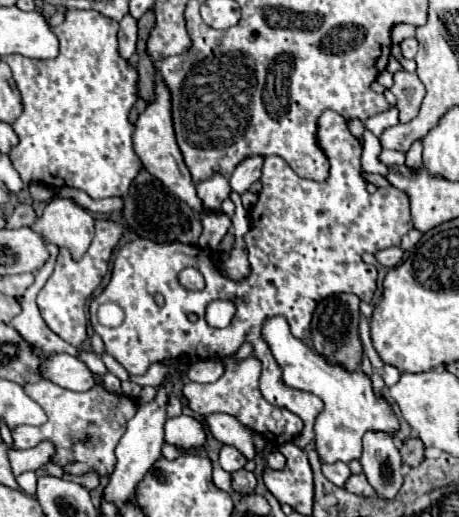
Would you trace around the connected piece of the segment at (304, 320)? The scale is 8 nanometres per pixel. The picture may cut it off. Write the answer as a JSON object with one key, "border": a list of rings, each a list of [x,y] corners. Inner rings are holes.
{"border":[[[323,112],[317,122],[317,142],[327,152],[327,158],[331,160],[331,172],[325,182],[313,182],[307,178],[299,178],[293,174],[291,166],[279,158],[279,156],[267,156],[263,166],[263,178],[261,178],[261,192],[257,204],[251,208],[251,230],[245,234],[247,244],[247,256],[249,256],[249,276],[243,280],[231,280],[223,278],[213,254],[205,248],[181,244],[181,242],[155,242],[149,238],[137,238],[129,244],[125,244],[113,264],[113,274],[107,290],[103,290],[97,298],[91,302],[91,326],[97,330],[97,334],[103,338],[107,354],[111,354],[131,376],[141,376],[147,372],[151,364],[163,362],[163,360],[179,360],[187,364],[195,364],[199,360],[207,358],[219,358],[223,360],[227,354],[233,354],[243,342],[249,342],[253,346],[253,356],[261,360],[263,374],[261,374],[261,392],[267,402],[273,406],[281,406],[291,410],[303,420],[303,432],[293,440],[299,448],[305,448],[313,440],[313,422],[323,412],[323,402],[311,394],[297,388],[291,388],[281,378],[281,368],[271,354],[269,344],[263,340],[263,320],[273,316],[283,316],[289,322],[291,334],[311,346],[311,316],[317,308],[317,304],[335,294],[335,292],[351,292],[357,294],[363,302],[371,302],[375,290],[377,290],[377,268],[373,264],[365,264],[361,256],[365,252],[377,254],[379,250],[385,250],[389,246],[399,246],[401,236],[407,234],[413,224],[409,216],[409,200],[407,194],[399,189],[389,186],[380,187],[370,194],[367,191],[367,180],[361,176],[361,142],[349,132],[347,122],[337,112]],[[185,266],[197,268],[205,278],[205,288],[199,292],[191,292],[181,288],[177,282],[179,272]],[[161,292],[165,298],[165,304],[159,308],[153,300],[153,296]],[[213,300],[229,300],[235,304],[237,312],[233,316],[233,322],[227,328],[211,328],[205,322],[205,308]],[[103,302],[115,302],[123,308],[125,320],[119,328],[107,328],[97,322],[97,308]],[[195,314],[197,320],[189,320],[187,316]]]}

